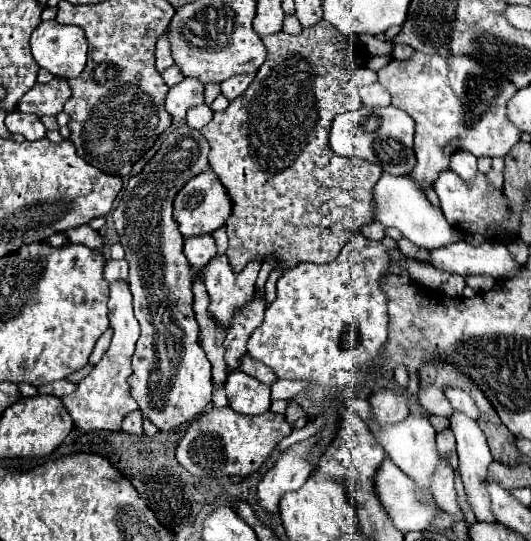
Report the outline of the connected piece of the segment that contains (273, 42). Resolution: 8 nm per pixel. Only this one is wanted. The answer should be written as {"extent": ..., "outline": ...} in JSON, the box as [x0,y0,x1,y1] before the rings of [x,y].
{"extent":[200,21,382,273],"outline":[[[320,21],[318,25],[314,25],[312,29],[302,29],[302,35],[288,35],[284,31],[276,33],[276,35],[266,35],[264,45],[268,49],[268,57],[266,63],[258,69],[250,89],[238,97],[238,101],[232,101],[230,107],[222,113],[214,113],[212,121],[200,129],[202,137],[208,141],[210,145],[210,153],[208,153],[208,163],[212,167],[212,171],[218,175],[220,183],[224,185],[224,189],[228,191],[228,197],[232,201],[232,213],[228,217],[228,221],[224,223],[224,229],[228,233],[228,249],[226,249],[226,257],[234,269],[234,273],[240,273],[250,261],[266,261],[268,257],[276,257],[276,267],[292,269],[300,263],[330,263],[338,257],[340,249],[344,247],[344,243],[360,231],[362,225],[370,223],[374,219],[374,205],[372,205],[372,187],[376,185],[378,177],[382,175],[382,169],[378,165],[372,165],[364,159],[358,157],[340,157],[336,153],[332,153],[330,145],[328,145],[328,133],[330,133],[330,125],[334,121],[336,115],[344,113],[344,111],[356,111],[362,103],[360,97],[354,93],[348,93],[348,81],[354,69],[354,63],[350,63],[350,41],[348,35],[338,33],[338,29],[334,31],[334,27],[328,21]]]}

